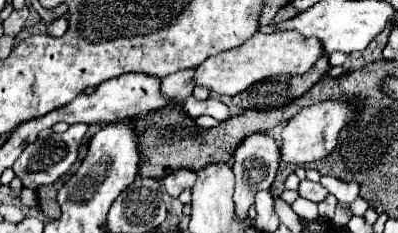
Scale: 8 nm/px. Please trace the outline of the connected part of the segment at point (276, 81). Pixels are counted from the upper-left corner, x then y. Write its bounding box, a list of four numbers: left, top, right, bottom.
[232,56,330,110]

